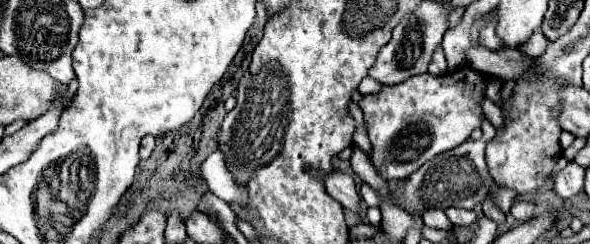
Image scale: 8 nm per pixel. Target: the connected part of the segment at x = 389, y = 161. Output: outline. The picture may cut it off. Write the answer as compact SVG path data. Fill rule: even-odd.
M464 65L458 71L438 75L438 77L430 73L422 73L420 77L410 77L408 81L402 81L400 85L384 87L380 93L366 95L360 101L360 107L364 111L364 123L368 129L368 137L372 141L372 165L376 167L376 171L386 181L406 179L430 157L464 143L470 137L470 133L478 129L484 121L482 101L486 99L484 95L486 83L488 83L488 75L478 73L472 67Z

